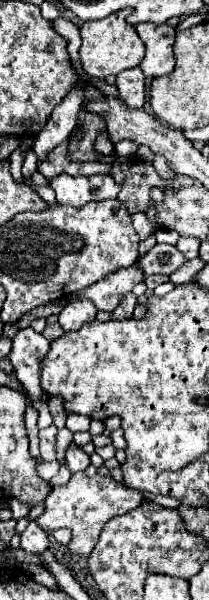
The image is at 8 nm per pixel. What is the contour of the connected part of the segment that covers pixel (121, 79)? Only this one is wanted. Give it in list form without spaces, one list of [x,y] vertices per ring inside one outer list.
[[[140,67],[122,71],[116,79],[116,87],[120,91],[120,99],[128,107],[140,109],[144,105],[144,73],[140,71]]]

